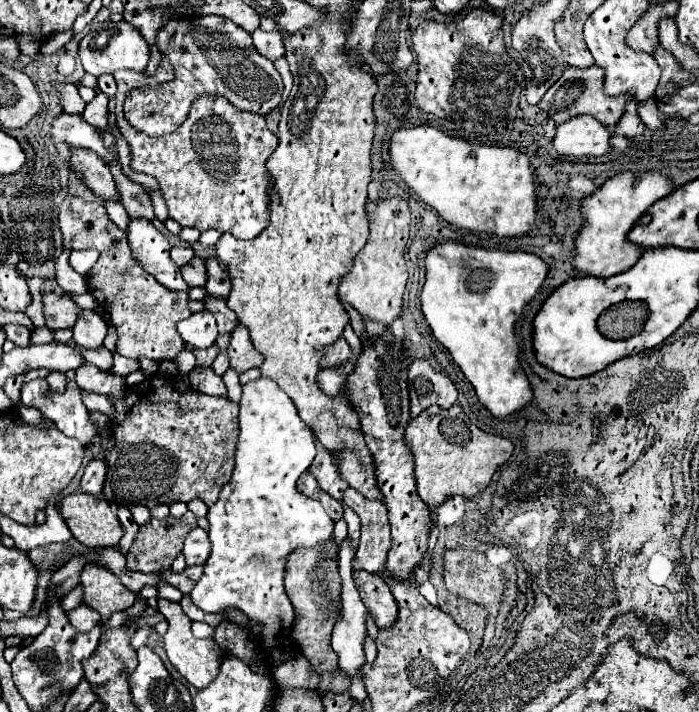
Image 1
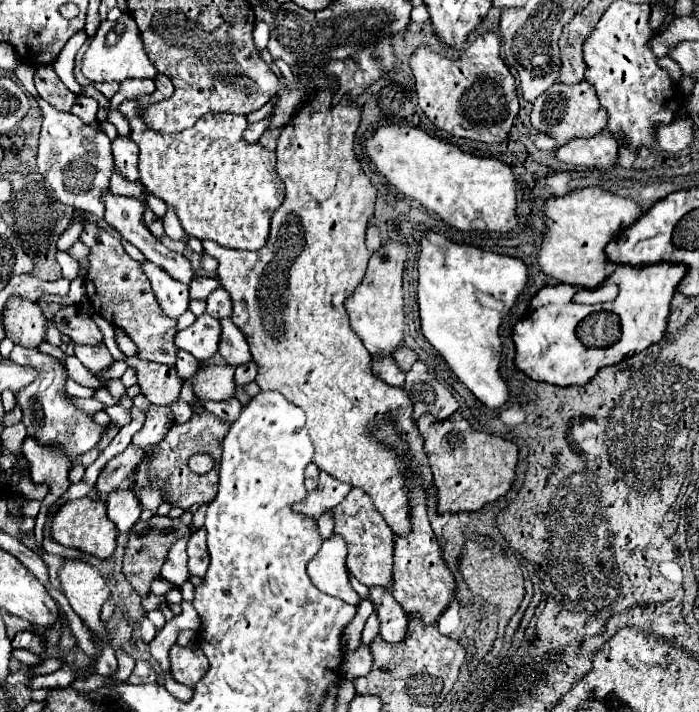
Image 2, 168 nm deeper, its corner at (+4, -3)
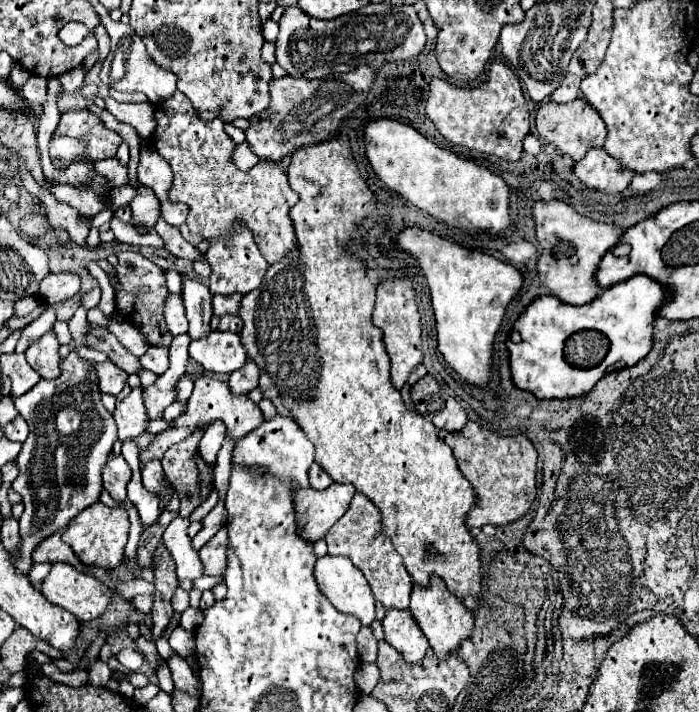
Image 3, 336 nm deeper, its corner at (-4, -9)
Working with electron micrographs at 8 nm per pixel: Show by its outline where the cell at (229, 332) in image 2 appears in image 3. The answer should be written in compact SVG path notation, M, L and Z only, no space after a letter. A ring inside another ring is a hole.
M247 359L241 369L229 375L229 387L235 395L249 393L253 387L257 387L257 383L259 383L259 367L251 359Z

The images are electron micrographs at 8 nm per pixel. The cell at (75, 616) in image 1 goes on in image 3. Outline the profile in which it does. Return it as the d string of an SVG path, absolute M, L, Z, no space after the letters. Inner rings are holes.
M136 595L130 600L130 603L137 609L146 614L149 614L153 604L153 596Z

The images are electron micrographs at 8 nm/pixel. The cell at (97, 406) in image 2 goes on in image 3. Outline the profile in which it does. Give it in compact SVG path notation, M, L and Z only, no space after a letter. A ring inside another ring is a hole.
M135 387L116 404L113 417L115 419L118 438L123 442L126 439L135 439L139 433L145 431L145 421L149 419L143 407L142 387Z

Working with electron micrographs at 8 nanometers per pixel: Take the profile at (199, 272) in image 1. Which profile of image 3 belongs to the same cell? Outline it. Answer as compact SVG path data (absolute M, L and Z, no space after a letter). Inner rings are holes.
M239 293L233 295L213 295L211 303L213 303L213 313L215 315L225 315L225 313L237 313L239 311Z

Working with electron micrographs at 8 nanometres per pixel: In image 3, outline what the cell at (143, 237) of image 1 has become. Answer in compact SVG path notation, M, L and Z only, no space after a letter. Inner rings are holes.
M175 293L167 295L167 299L165 299L165 323L167 323L167 329L171 331L171 335L187 333L189 323L187 323L185 311L183 311L181 295L175 295Z

